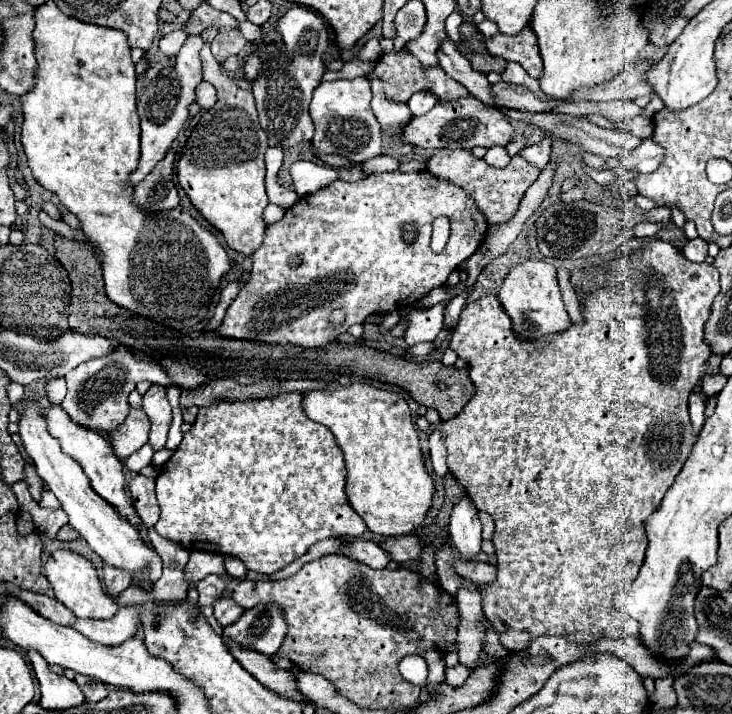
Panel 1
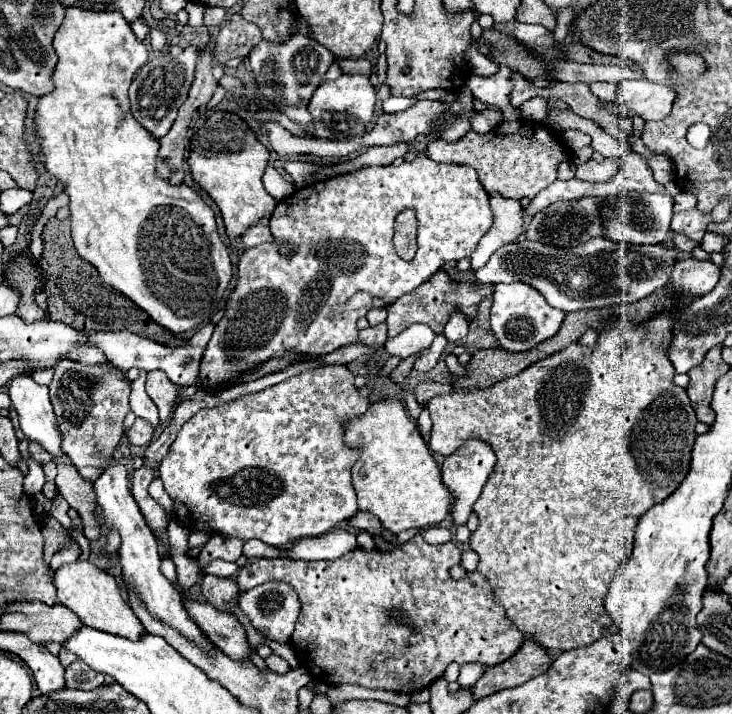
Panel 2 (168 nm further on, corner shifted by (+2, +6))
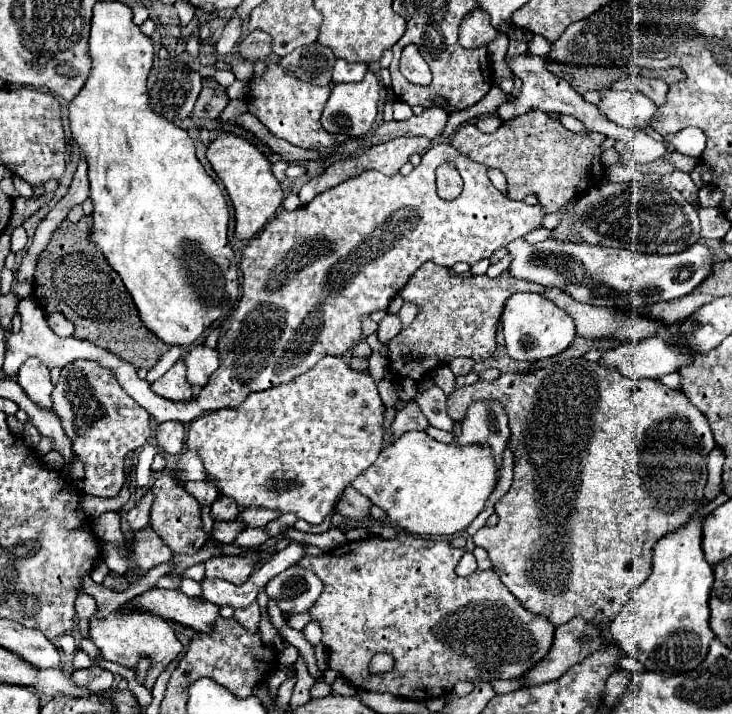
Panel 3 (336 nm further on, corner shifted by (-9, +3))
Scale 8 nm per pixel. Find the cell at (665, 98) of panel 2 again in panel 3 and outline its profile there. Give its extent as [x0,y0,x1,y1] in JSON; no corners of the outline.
[597,89,657,129]

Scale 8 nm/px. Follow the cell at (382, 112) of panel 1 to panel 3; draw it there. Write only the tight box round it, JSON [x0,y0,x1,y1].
[333,59,367,83]

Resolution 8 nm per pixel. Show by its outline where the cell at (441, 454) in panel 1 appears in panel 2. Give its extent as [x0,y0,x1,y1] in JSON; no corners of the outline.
[442,438,496,526]

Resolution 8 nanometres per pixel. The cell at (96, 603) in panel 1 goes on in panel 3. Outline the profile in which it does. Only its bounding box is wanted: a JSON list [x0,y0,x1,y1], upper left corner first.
[89,611,183,691]

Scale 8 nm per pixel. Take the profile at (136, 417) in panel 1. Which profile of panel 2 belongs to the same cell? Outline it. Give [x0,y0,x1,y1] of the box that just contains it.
[126,418,154,446]

